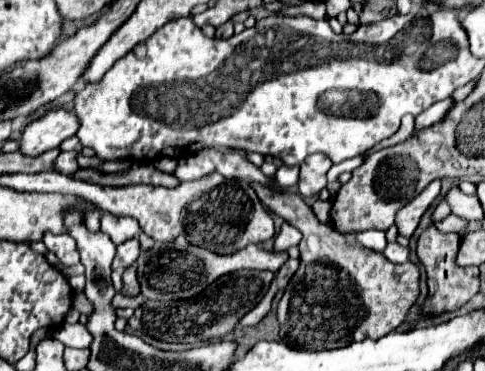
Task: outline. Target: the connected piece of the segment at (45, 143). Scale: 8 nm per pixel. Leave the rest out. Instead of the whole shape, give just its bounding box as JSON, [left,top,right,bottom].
[21,108,79,156]

